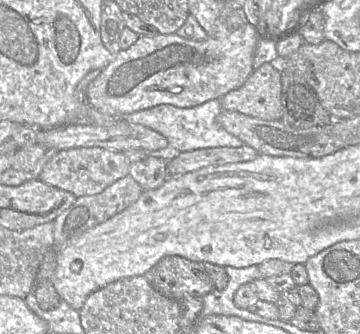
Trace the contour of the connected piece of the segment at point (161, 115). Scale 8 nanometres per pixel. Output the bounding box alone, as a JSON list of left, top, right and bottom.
[115,99,244,153]

